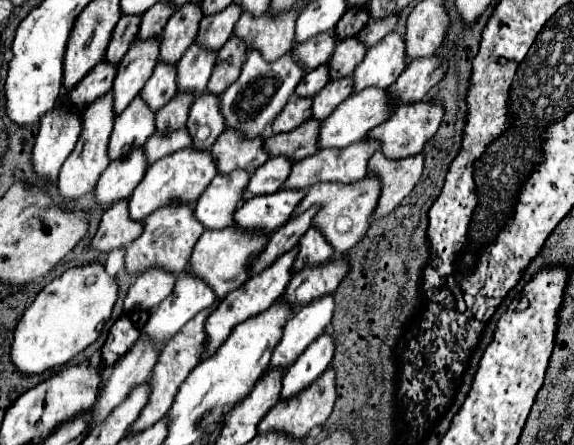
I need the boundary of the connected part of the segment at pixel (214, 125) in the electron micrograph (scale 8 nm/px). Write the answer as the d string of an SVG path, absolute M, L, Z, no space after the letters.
M209 91L201 93L191 111L189 111L189 121L187 121L187 127L189 127L189 133L193 135L195 139L195 133L199 127L207 127L209 129L209 137L205 139L205 143L193 143L195 149L209 149L213 147L215 139L225 131L225 117L221 115L221 99L219 95L213 95Z

